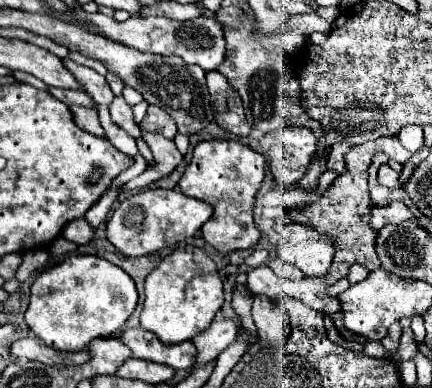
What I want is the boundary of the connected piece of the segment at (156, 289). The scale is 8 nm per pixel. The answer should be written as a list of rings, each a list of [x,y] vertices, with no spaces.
[[[180,248],[166,256],[146,278],[146,300],[142,306],[142,328],[154,332],[164,344],[180,344],[204,332],[222,308],[222,280],[216,264],[200,248]]]

